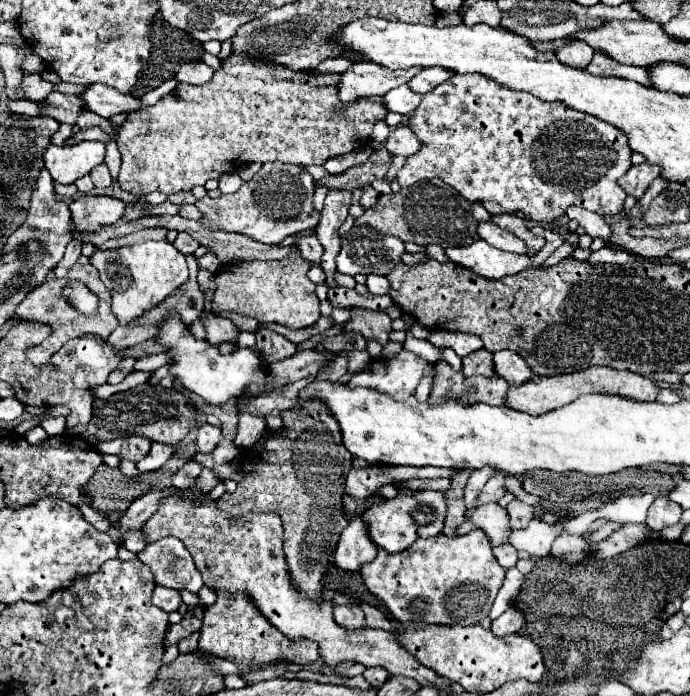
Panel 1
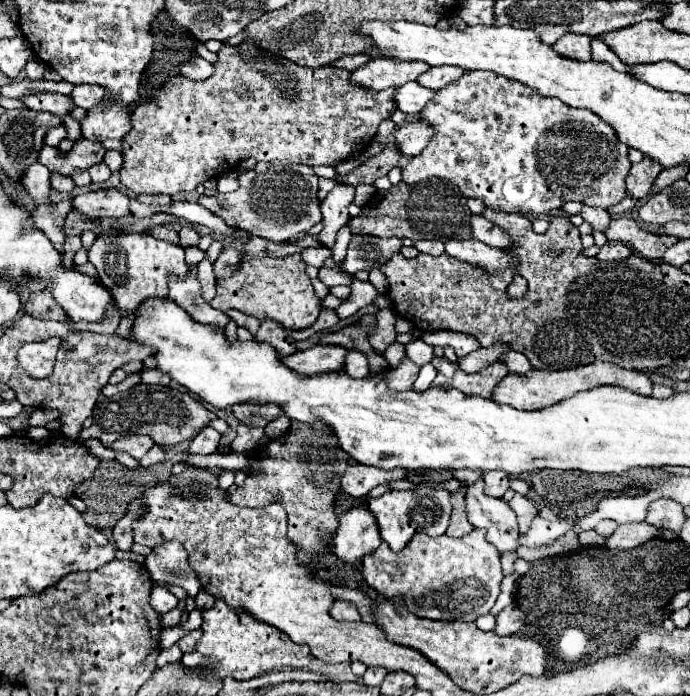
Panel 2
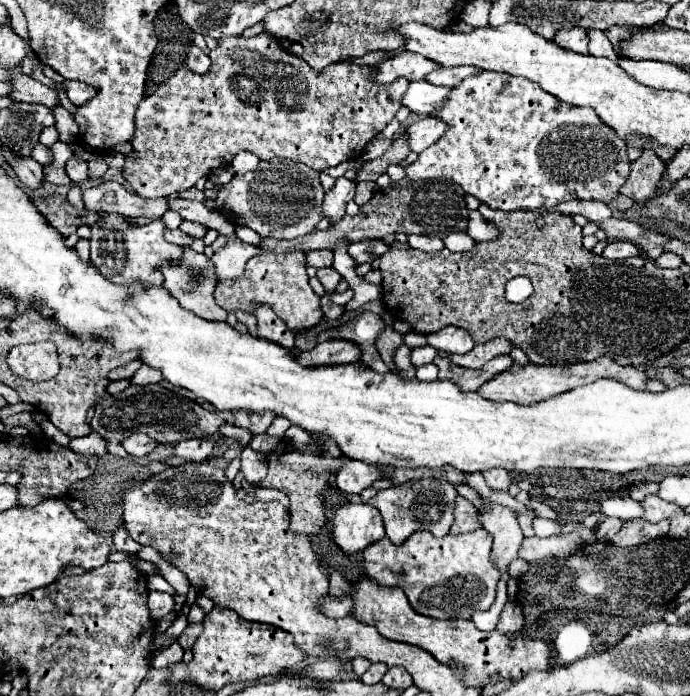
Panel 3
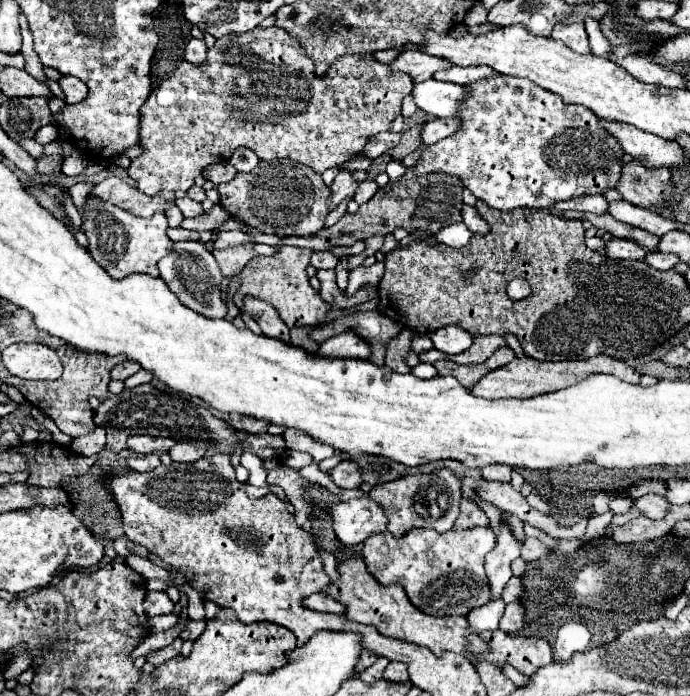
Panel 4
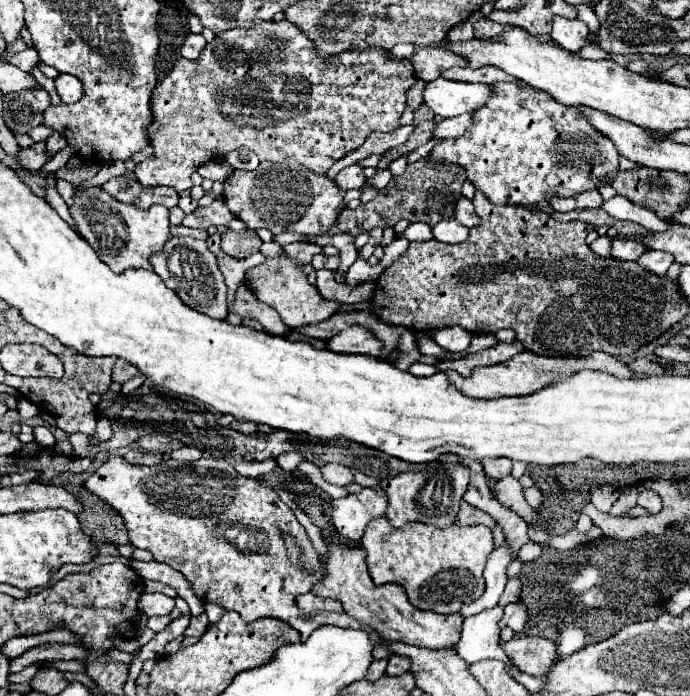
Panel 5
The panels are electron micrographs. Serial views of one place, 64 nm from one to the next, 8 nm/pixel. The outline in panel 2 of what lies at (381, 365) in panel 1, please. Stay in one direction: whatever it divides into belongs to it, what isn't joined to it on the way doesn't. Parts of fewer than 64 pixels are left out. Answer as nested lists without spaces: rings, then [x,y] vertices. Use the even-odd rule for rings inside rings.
[[[406,358],[398,368],[388,368],[384,372],[384,376],[388,378],[388,384],[392,390],[408,390],[408,388],[412,388],[414,380],[418,378],[418,370],[420,368]]]

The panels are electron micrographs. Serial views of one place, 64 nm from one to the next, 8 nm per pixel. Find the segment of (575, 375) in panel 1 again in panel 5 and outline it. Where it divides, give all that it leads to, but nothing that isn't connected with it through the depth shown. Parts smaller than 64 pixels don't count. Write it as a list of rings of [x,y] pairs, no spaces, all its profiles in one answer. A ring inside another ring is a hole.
[[[520,352],[516,356],[512,356],[506,362],[494,364],[494,366],[478,366],[472,370],[470,376],[462,376],[458,372],[450,372],[446,370],[444,374],[448,376],[448,382],[458,388],[464,396],[470,398],[500,398],[500,396],[520,396],[520,394],[532,394],[536,390],[540,390],[544,384],[550,384],[552,380],[560,380],[560,376],[570,376],[572,372],[578,370],[600,370],[606,374],[612,374],[616,378],[632,378],[634,374],[630,372],[630,368],[620,362],[618,358],[604,354],[604,352],[592,352],[590,356],[584,358],[556,358],[556,356],[538,356],[534,352]]]

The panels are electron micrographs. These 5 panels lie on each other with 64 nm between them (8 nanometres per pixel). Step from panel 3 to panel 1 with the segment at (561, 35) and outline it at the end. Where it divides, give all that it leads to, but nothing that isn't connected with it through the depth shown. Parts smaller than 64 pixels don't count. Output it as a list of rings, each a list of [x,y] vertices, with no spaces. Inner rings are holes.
[[[566,40],[558,50],[556,50],[556,58],[562,64],[572,64],[576,68],[584,68],[590,64],[594,52],[592,48],[582,42],[582,40]]]

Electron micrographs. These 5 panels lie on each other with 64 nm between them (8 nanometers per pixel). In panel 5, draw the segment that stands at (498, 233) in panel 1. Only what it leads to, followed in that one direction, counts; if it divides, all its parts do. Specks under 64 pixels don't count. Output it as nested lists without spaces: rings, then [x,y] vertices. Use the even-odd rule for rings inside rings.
[[[460,196],[460,198],[458,198],[458,202],[456,202],[456,206],[454,206],[454,218],[456,218],[460,224],[468,226],[468,228],[480,224],[478,216],[474,214],[474,206],[472,206],[472,202],[470,202],[466,196]]]

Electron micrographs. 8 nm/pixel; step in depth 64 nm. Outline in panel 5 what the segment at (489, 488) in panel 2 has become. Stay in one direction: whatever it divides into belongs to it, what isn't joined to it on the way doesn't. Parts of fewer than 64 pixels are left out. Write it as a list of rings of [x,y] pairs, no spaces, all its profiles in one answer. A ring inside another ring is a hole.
[[[484,458],[482,466],[484,466],[486,476],[496,478],[496,480],[500,480],[512,472],[512,460],[510,458]]]

